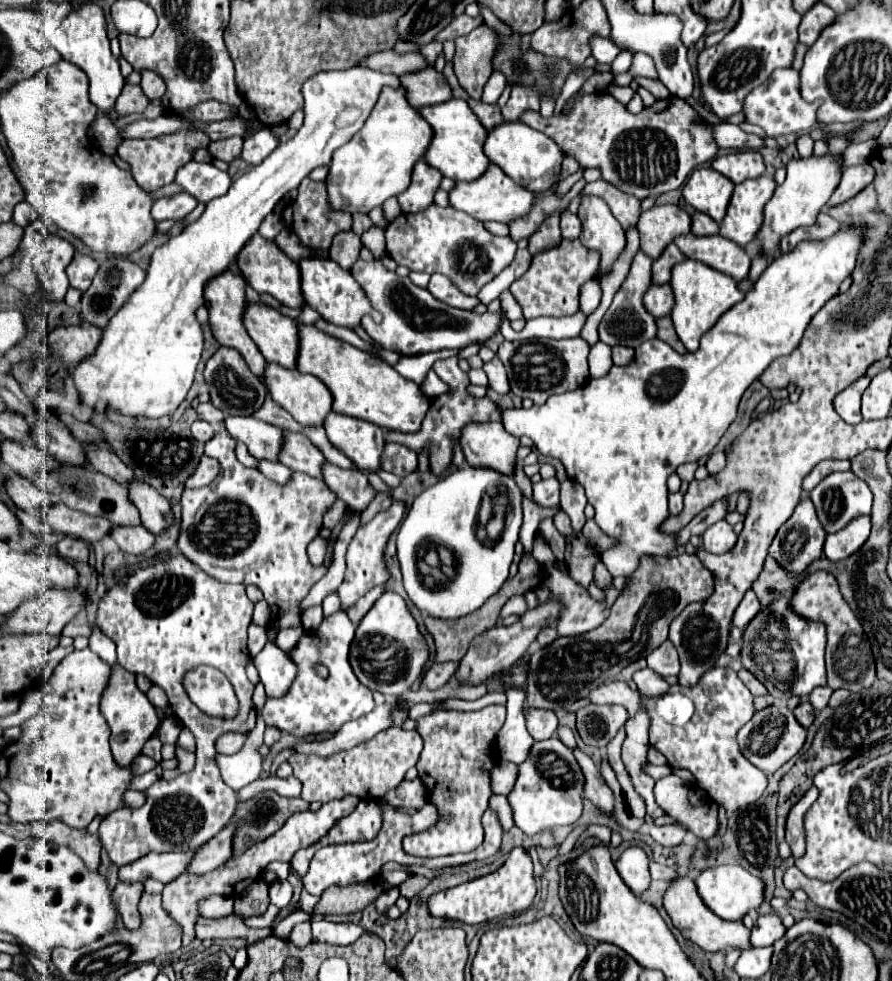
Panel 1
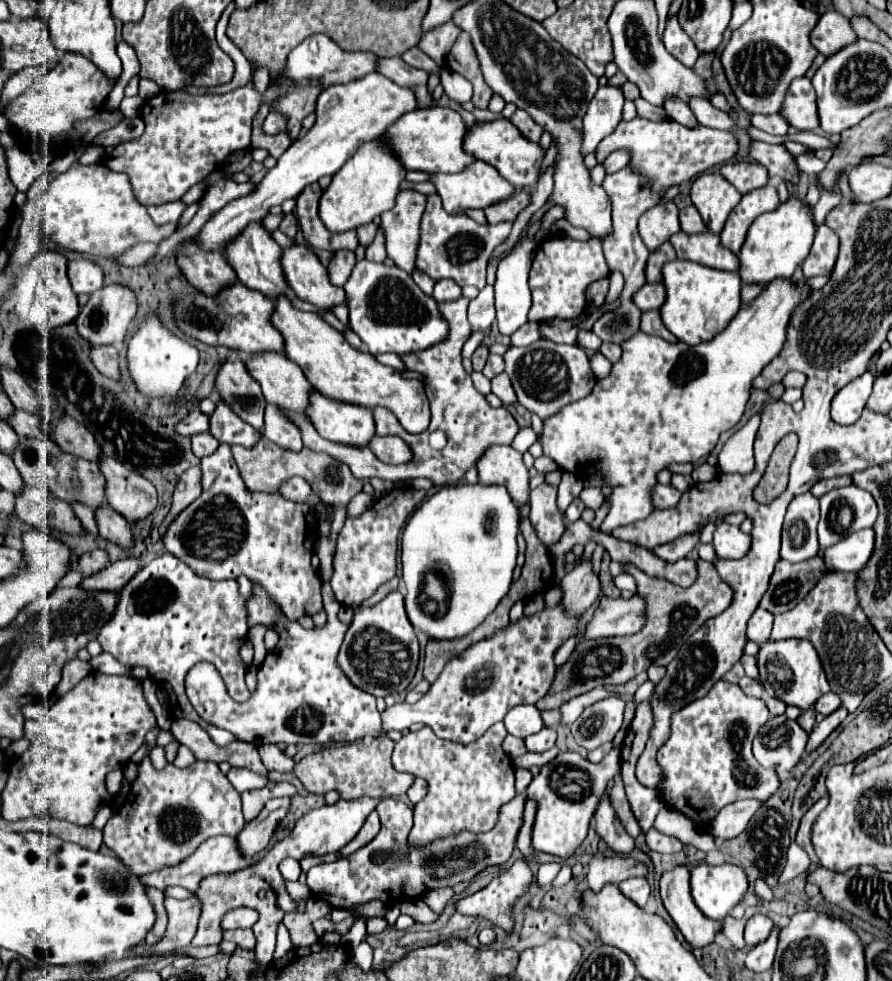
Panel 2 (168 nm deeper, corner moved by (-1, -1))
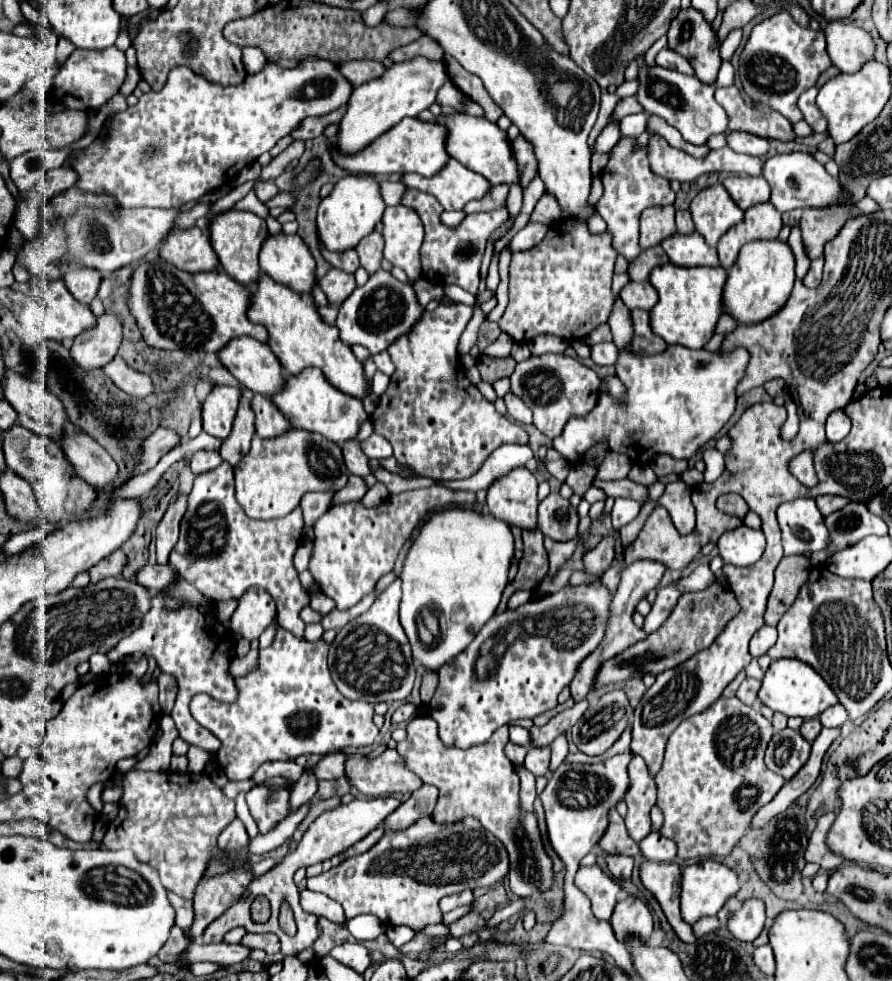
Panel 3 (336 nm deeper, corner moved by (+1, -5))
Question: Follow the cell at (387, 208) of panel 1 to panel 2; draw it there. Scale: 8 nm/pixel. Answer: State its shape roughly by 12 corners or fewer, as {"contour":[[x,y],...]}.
{"contour":[[379,226],[365,259],[383,262],[386,258],[384,231]]}

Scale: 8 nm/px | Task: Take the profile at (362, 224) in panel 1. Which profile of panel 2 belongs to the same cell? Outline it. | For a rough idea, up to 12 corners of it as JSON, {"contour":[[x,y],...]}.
{"contour":[[360,225],[358,241],[368,247],[376,235],[376,225]]}

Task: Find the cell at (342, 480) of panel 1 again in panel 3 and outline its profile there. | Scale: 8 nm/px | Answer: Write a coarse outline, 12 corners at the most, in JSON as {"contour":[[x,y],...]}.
{"contour":[[304,429],[252,439],[234,469],[250,519],[348,481],[340,445]]}

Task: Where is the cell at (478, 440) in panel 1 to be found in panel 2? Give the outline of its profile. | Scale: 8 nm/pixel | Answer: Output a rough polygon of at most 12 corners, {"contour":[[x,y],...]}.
{"contour":[[494,445],[476,461],[484,485],[504,485],[528,503],[528,469],[512,445]]}

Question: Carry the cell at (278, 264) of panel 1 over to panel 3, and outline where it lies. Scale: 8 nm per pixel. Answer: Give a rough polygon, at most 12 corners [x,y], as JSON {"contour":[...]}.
{"contour":[[230,209],[208,225],[222,269],[242,285],[260,277],[266,221]]}

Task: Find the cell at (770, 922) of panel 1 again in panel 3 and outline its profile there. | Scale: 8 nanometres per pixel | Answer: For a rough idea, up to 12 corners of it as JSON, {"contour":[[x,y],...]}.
{"contour":[[748,899],[730,911],[728,931],[754,941],[764,929],[764,903]]}

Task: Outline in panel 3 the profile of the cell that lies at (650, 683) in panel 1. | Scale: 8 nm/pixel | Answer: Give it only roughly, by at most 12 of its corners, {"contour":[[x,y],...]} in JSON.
{"contour":[[644,759],[628,767],[626,829],[634,841],[650,831],[656,783]]}

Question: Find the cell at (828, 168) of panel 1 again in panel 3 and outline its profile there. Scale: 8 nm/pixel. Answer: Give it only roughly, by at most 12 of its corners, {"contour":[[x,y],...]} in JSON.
{"contour":[[788,243],[740,249],[724,285],[724,313],[758,325],[794,285]]}

